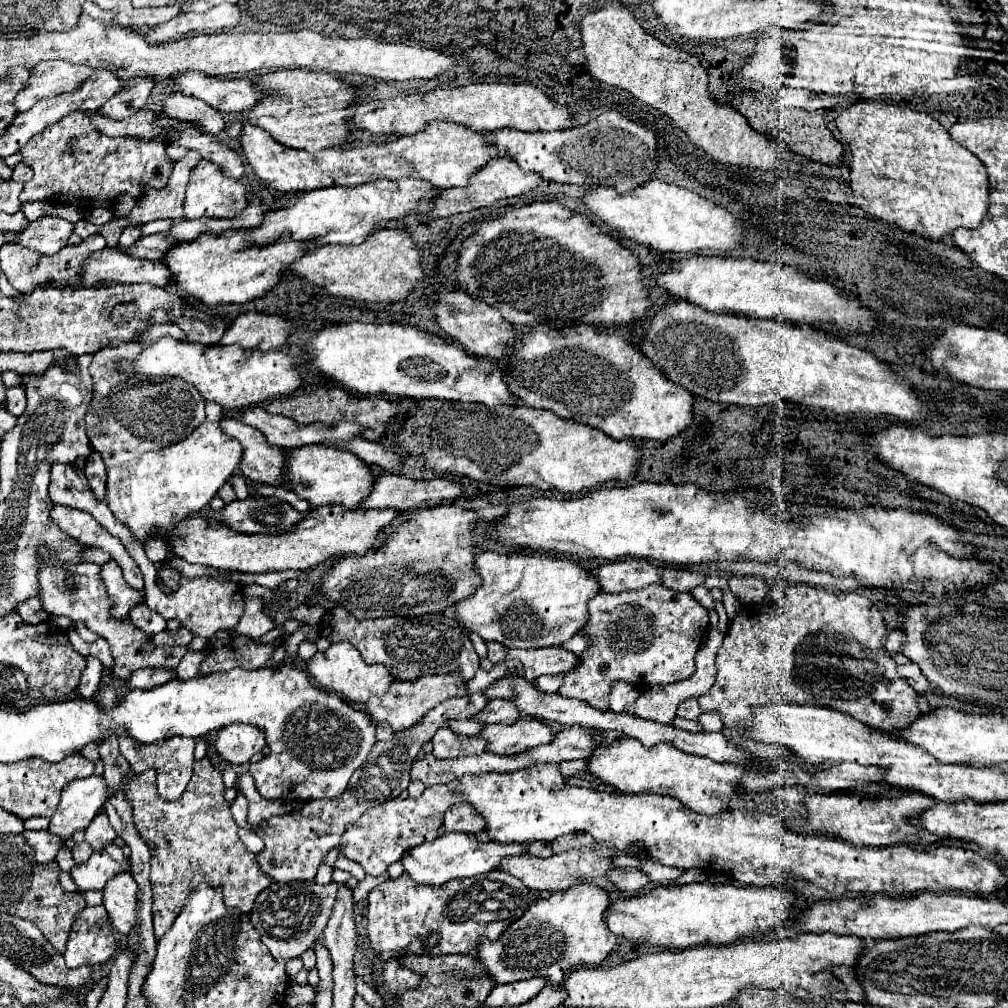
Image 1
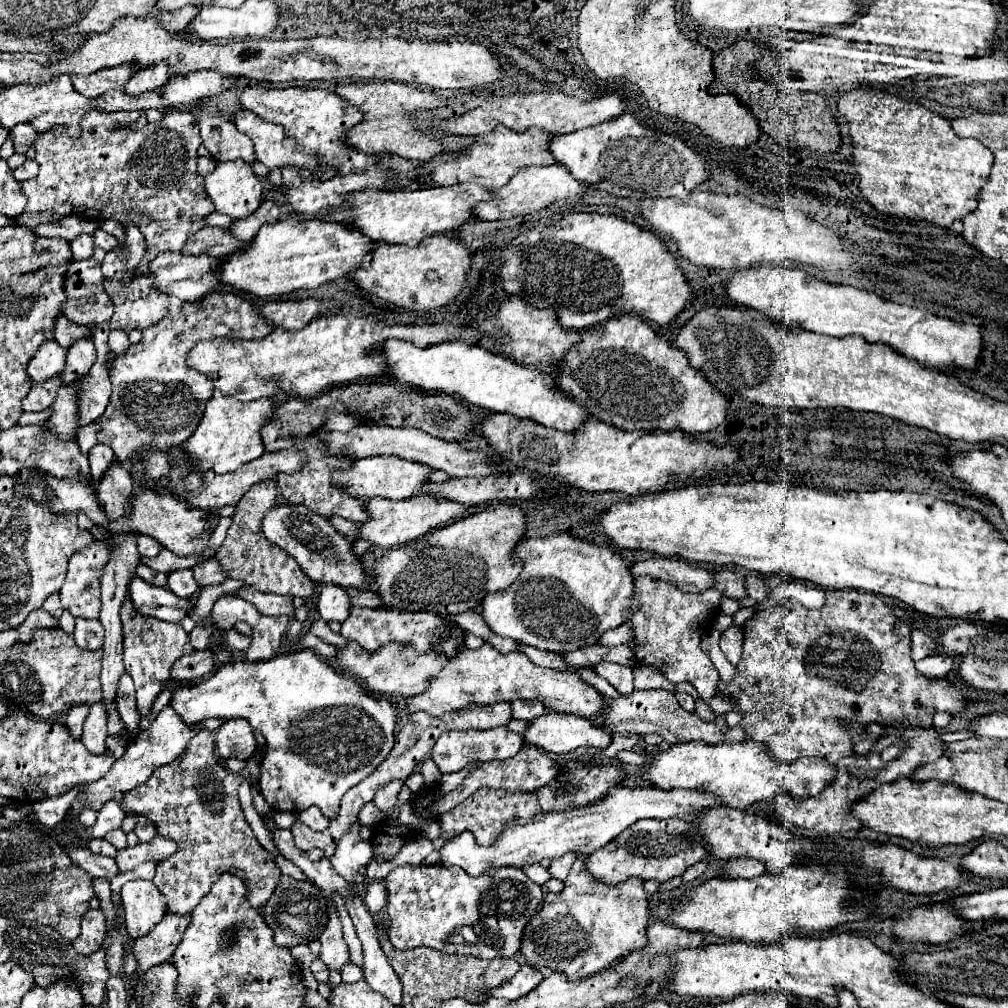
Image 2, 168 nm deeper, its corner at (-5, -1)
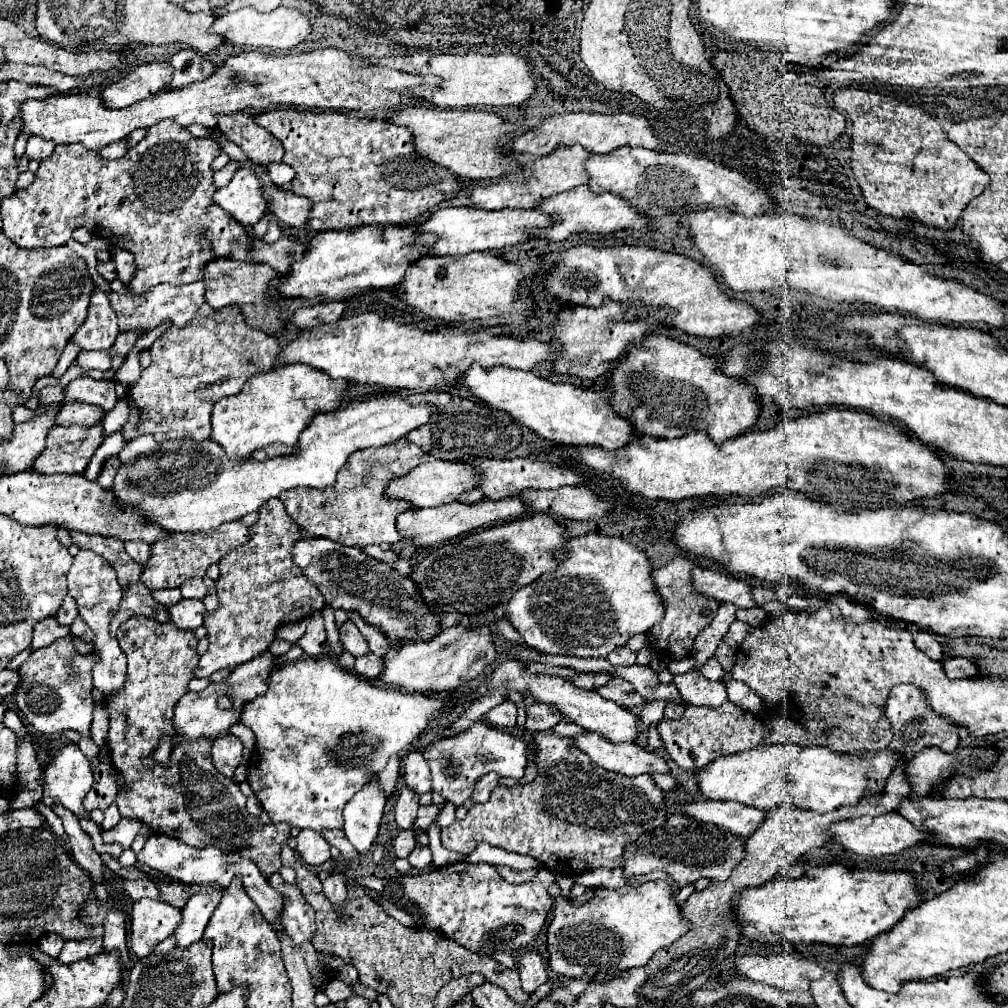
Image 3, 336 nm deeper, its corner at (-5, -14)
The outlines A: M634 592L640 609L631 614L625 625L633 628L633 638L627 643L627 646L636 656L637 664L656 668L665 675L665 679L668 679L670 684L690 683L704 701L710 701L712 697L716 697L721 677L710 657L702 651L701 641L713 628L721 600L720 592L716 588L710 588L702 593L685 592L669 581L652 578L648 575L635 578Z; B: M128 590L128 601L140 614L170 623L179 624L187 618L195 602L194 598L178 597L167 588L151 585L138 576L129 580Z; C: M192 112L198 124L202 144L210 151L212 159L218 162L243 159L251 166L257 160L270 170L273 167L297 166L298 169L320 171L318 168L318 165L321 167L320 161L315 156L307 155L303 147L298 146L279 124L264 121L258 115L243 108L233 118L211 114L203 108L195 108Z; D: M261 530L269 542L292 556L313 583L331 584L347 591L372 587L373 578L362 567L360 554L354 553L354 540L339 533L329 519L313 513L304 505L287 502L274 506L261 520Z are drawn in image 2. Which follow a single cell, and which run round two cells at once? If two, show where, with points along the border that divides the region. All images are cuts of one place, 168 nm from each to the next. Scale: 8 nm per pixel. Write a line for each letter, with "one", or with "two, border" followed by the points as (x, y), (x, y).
A: one
B: one
C: two, border (231, 118), (233, 124), (252, 141), (257, 159)
D: one

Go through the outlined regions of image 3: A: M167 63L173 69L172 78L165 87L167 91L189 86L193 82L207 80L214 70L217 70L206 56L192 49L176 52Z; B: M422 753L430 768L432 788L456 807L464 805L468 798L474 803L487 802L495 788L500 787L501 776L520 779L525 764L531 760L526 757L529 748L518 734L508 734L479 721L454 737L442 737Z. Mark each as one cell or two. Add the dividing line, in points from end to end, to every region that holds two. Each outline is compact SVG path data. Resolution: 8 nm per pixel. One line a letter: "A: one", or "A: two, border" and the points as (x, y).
A: one
B: two, border (500, 776), (495, 771), (484, 774), (473, 785), (470, 797)

